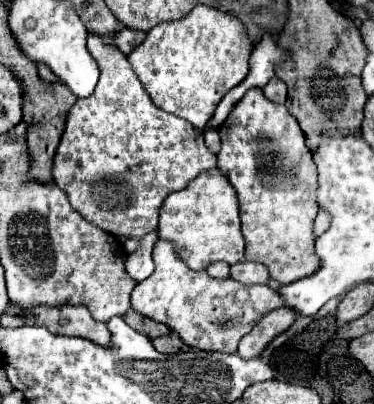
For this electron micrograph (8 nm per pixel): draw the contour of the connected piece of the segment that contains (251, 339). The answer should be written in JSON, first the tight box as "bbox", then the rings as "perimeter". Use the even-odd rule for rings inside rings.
{"bbox":[236,307,296,359],"perimeter":[[[288,307],[268,313],[266,317],[260,319],[260,323],[248,335],[242,337],[236,353],[244,359],[260,357],[260,353],[268,347],[268,343],[280,333],[284,333],[294,323],[294,319],[296,319],[296,313]]]}

